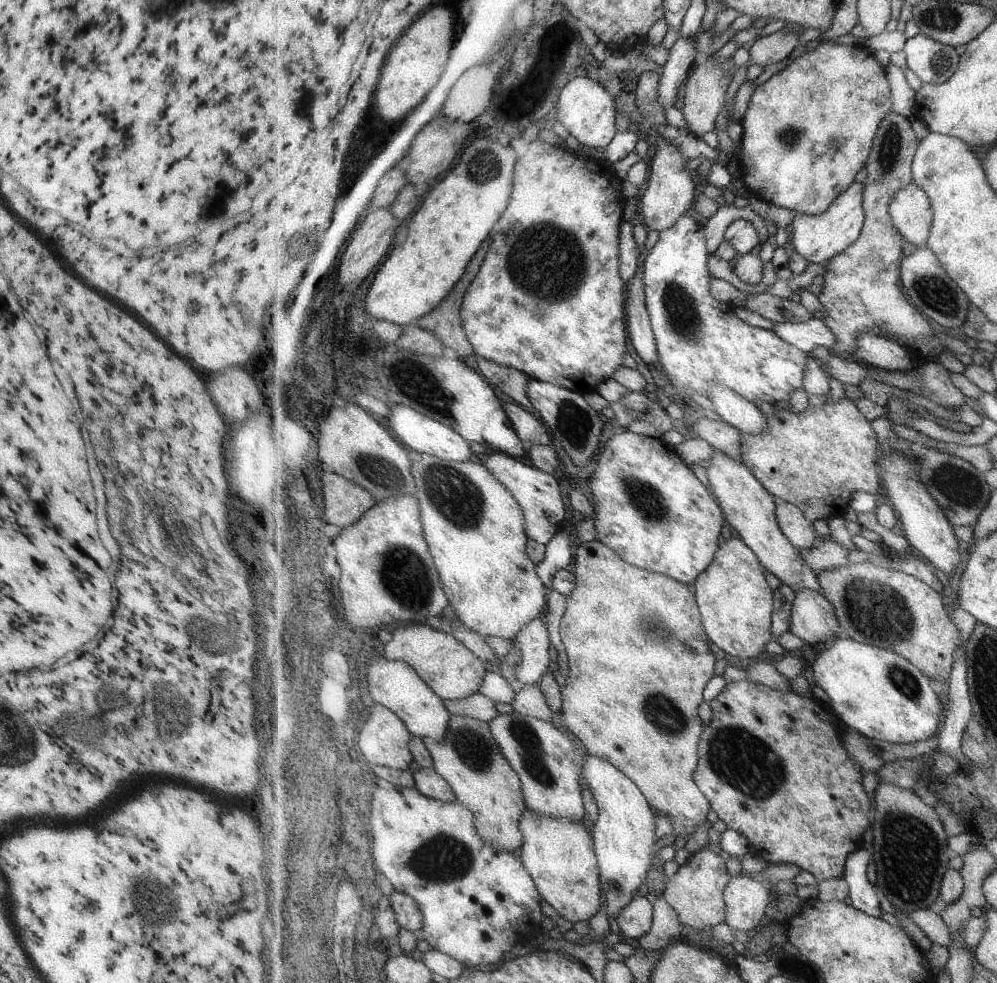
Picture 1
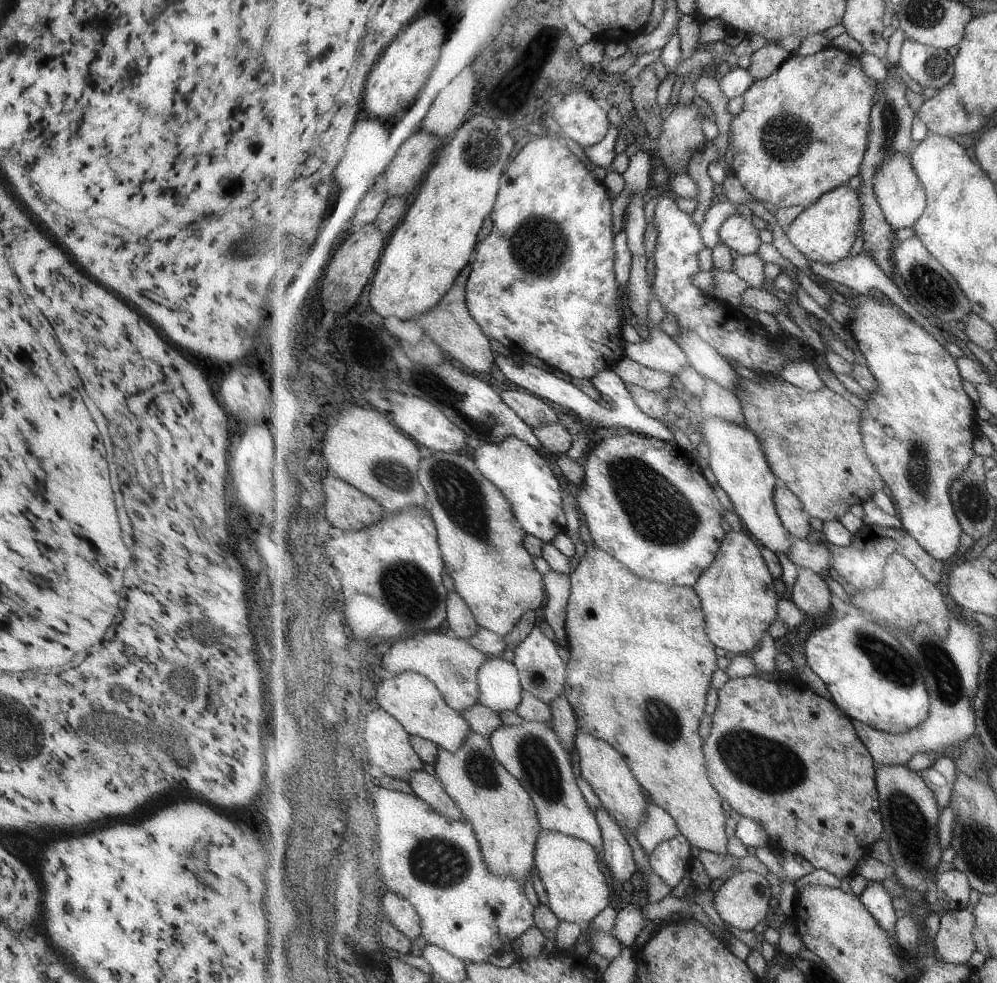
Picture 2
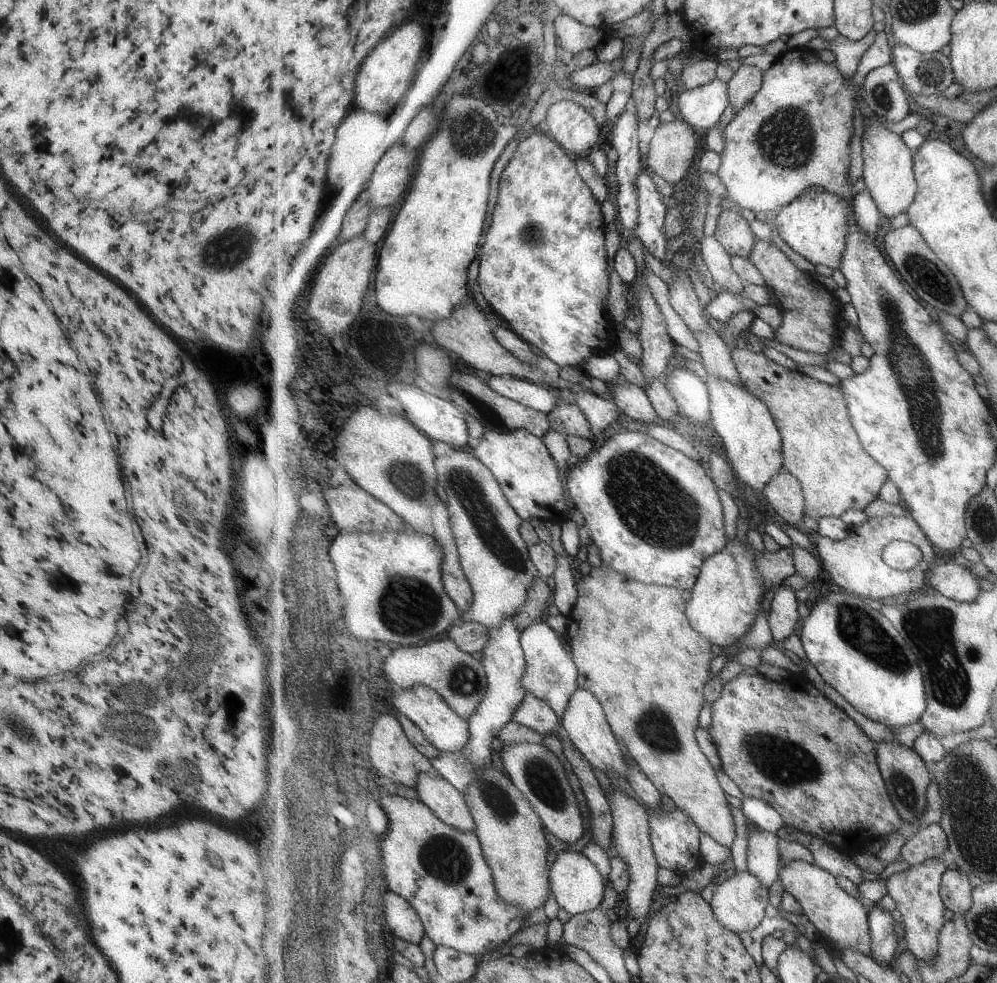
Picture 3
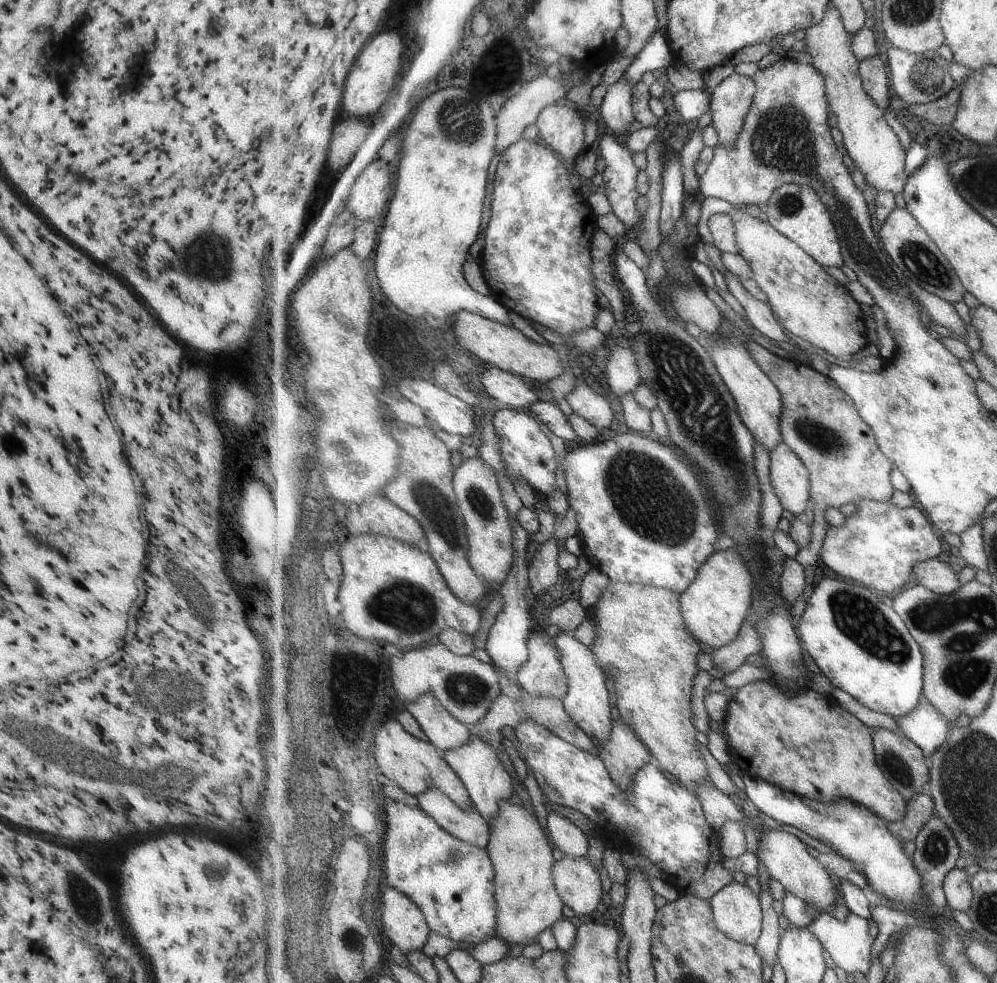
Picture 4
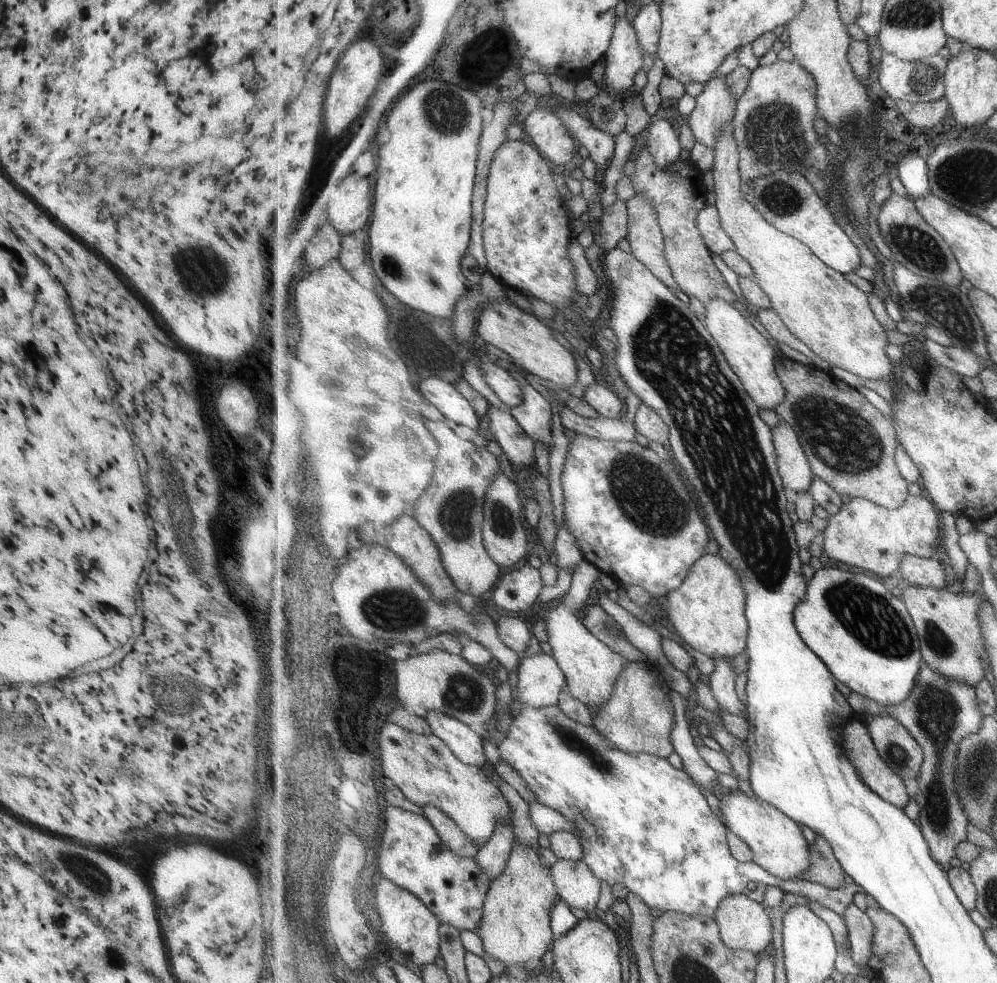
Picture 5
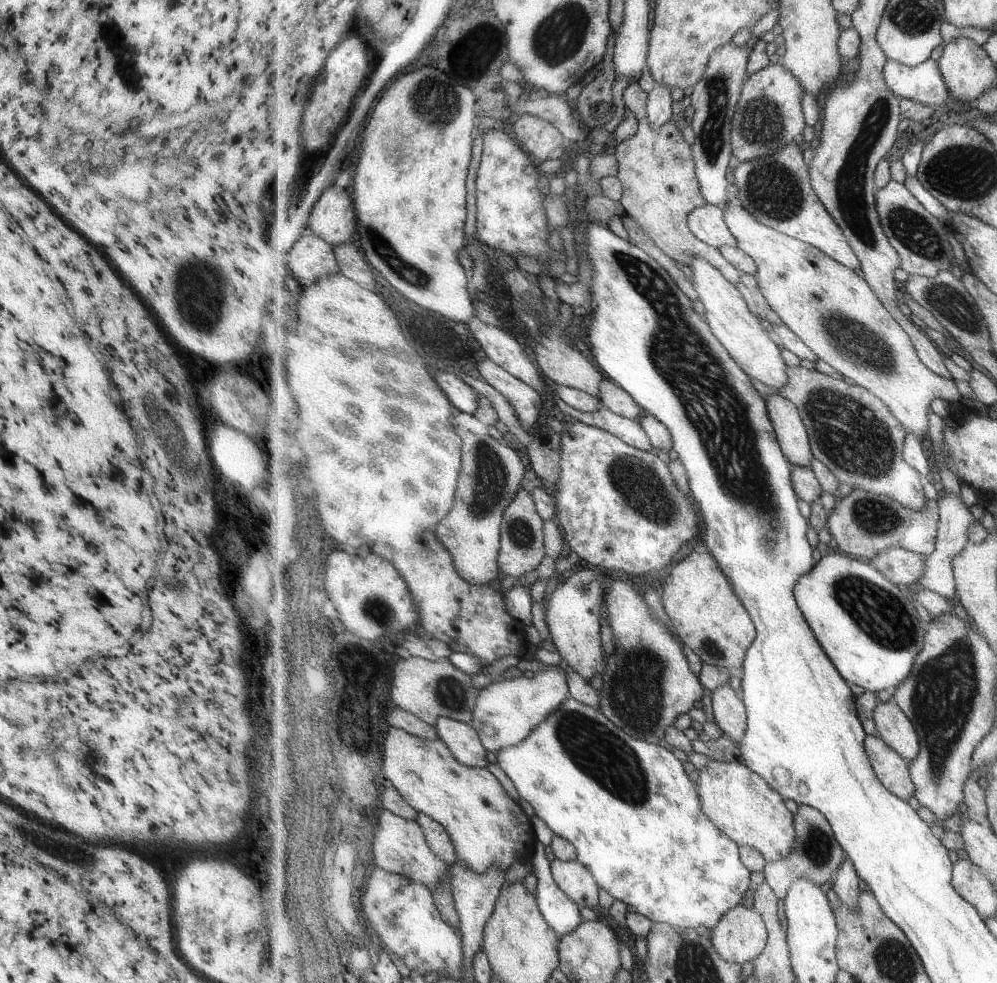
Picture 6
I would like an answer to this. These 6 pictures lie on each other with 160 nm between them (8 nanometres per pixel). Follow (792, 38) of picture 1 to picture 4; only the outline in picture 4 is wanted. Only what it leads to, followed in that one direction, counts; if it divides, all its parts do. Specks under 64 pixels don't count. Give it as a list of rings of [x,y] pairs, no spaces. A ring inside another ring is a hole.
[[[738,73],[729,75],[711,92],[711,124],[720,134],[721,148],[735,148],[756,92],[754,77]]]

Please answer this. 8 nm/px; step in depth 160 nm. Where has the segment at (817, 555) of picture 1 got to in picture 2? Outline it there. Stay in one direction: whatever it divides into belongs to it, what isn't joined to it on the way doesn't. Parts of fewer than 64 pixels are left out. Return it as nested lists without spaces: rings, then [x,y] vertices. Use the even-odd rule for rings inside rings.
[[[793,538],[793,546],[790,550],[789,558],[799,567],[811,569],[821,575],[823,570],[832,568],[833,553],[828,547],[828,543],[810,544],[807,540]]]

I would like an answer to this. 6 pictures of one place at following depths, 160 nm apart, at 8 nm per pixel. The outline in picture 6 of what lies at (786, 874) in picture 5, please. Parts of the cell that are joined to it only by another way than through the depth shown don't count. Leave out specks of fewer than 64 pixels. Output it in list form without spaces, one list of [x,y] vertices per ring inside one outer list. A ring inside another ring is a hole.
[[[709,759],[707,766],[699,770],[696,784],[703,812],[740,847],[757,848],[768,862],[784,860],[796,848],[796,821],[785,798],[743,760],[726,764]]]

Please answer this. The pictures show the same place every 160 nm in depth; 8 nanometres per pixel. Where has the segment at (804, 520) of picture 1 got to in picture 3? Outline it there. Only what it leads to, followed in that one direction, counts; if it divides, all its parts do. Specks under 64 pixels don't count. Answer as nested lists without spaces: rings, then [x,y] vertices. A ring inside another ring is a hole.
[[[785,466],[767,483],[762,494],[784,523],[795,527],[807,517],[802,482]]]

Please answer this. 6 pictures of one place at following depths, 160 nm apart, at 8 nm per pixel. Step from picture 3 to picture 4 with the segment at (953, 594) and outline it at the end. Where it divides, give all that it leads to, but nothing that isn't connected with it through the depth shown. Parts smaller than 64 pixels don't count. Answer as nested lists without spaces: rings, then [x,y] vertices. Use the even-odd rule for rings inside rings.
[[[931,559],[926,560],[916,564],[914,568],[914,583],[926,586],[932,591],[939,593],[940,595],[948,595],[956,590],[959,590],[962,585],[959,582],[959,576],[957,572],[946,562],[941,562],[941,560]]]

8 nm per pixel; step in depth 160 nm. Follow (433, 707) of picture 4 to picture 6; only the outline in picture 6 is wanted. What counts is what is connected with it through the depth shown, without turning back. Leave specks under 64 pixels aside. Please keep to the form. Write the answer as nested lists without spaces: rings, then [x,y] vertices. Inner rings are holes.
[[[441,718],[436,727],[441,739],[451,748],[452,753],[464,765],[487,769],[487,749],[480,737],[480,732],[471,723],[455,719]]]

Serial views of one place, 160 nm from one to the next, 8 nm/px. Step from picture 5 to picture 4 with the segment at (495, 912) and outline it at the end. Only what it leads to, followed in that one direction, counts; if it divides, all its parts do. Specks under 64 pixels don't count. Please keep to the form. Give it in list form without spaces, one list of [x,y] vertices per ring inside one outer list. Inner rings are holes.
[[[511,799],[503,800],[499,804],[499,816],[495,818],[495,824],[490,826],[490,830],[492,839],[486,850],[496,869],[497,937],[503,938],[509,946],[538,940],[547,928],[563,917],[565,904],[554,882],[554,848],[551,848],[551,842],[547,840],[547,834],[539,824],[537,816],[529,812],[525,806],[513,804]]]

